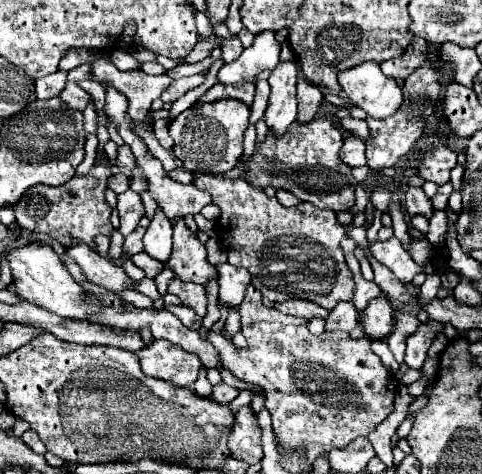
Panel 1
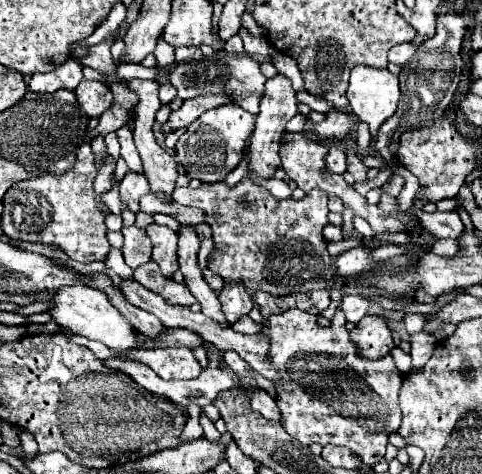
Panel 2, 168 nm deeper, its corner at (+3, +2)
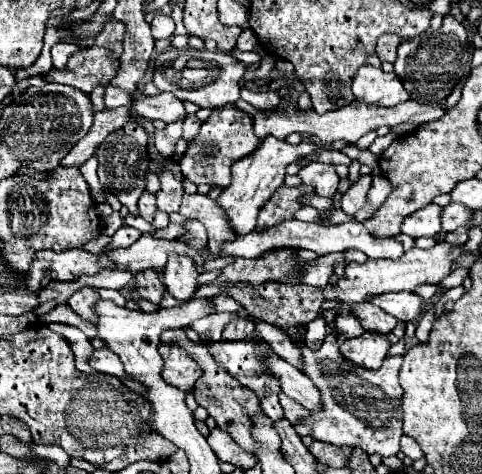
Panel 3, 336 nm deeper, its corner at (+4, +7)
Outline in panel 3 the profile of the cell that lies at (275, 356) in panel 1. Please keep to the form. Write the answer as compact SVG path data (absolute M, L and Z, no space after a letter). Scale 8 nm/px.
M332 333L326 335L326 341L320 345L318 353L308 349L304 341L296 343L304 353L306 375L314 381L314 385L322 393L322 411L312 413L310 417L296 423L296 433L300 437L310 435L312 439L332 443L332 445L348 445L360 447L368 455L378 453L382 457L398 455L400 437L402 437L402 387L398 383L398 371L402 365L402 357L386 357L384 365L378 371L368 371L356 367L340 355L340 345Z

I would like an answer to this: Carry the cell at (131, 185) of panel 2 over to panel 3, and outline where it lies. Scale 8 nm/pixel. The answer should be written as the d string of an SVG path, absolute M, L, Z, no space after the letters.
M144 191L142 193L142 197L140 197L140 201L138 201L138 209L140 209L140 215L148 221L148 223L152 223L154 221L154 213L156 213L156 201L154 201L154 195L152 193L148 193L148 191Z

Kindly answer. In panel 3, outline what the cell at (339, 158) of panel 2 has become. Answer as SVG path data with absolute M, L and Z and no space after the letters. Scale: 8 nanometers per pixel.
M310 163L298 171L298 177L304 185L314 187L314 193L320 197L334 197L340 181L334 171L334 165L326 163Z

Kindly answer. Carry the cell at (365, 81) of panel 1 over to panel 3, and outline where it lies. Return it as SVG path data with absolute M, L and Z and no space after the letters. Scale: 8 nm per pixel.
M370 65L358 69L352 83L352 91L358 101L374 103L380 107L394 107L410 99L410 93L404 89L396 73L386 73Z

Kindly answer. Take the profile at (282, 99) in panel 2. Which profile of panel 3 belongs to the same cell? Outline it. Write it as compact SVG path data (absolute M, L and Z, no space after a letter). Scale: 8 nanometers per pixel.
M266 137L266 139L262 139L260 147L252 155L236 161L232 165L232 183L216 199L218 205L226 213L230 229L234 229L236 235L250 233L256 227L256 217L258 217L260 207L284 183L284 169L286 169L286 165L290 165L292 161L298 161L300 157L310 155L314 151L316 151L316 146L311 143L302 142L298 145L290 145L290 143L280 141L276 137Z

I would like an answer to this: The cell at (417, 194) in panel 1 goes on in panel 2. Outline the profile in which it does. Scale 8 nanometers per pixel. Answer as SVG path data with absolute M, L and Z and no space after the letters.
M411 208L413 214L417 216L419 224L423 230L433 234L435 238L459 238L463 232L463 222L455 212L425 212L425 210L415 210Z

